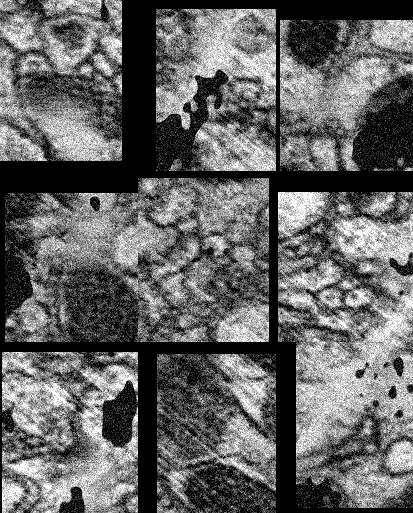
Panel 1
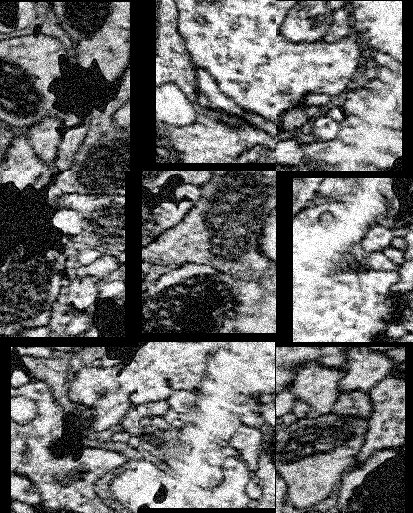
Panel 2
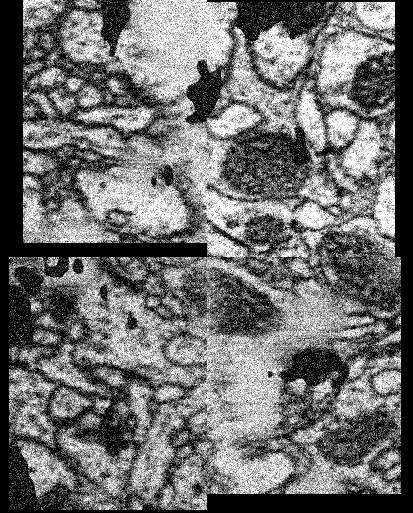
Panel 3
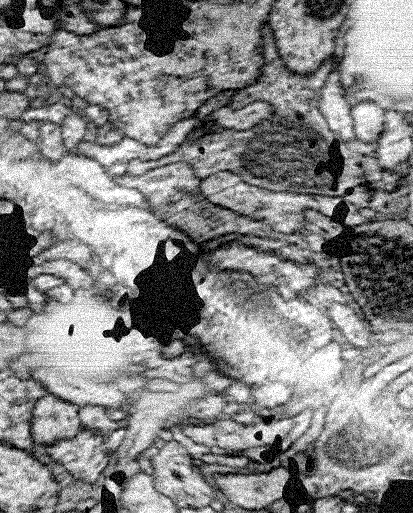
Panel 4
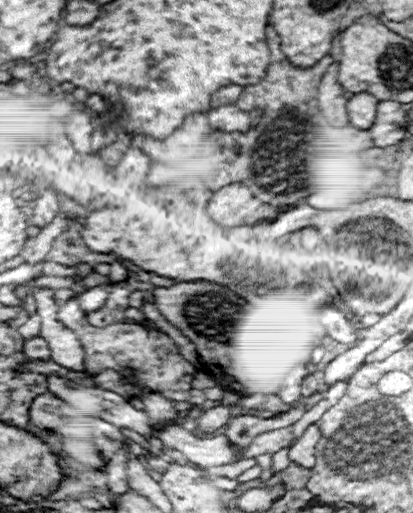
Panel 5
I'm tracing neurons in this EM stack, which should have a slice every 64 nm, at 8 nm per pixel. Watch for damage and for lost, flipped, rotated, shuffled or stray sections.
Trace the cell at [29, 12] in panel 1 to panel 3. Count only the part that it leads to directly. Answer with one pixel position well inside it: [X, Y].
[58, 368]

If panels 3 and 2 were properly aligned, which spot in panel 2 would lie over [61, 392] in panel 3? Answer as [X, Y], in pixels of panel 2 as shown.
[357, 398]

